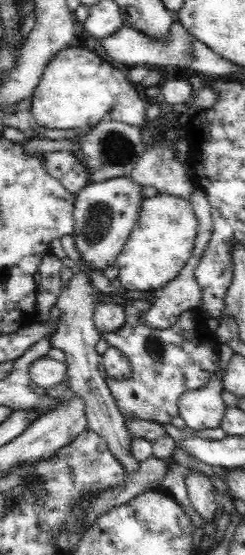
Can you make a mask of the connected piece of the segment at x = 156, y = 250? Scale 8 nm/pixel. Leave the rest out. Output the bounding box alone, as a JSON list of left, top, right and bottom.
[115,193,198,292]

